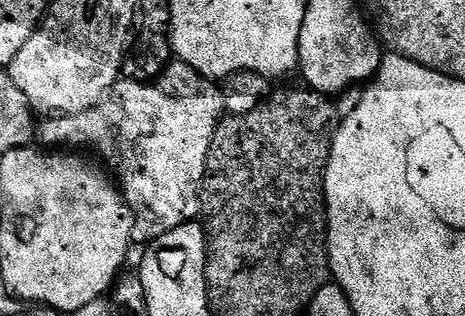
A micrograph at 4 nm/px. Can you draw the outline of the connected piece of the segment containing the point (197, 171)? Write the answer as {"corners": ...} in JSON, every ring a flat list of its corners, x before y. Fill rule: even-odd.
{"corners":[[175,59,150,83,126,79,116,81,106,97,89,111,51,115,40,120,37,141,43,147,66,147,71,151,92,149,108,165,106,168,117,182,123,201,131,212,132,242,150,243,177,227,194,222,200,216,203,178,207,176,207,156,215,129,224,116,220,86,214,80,202,77,184,61]]}

